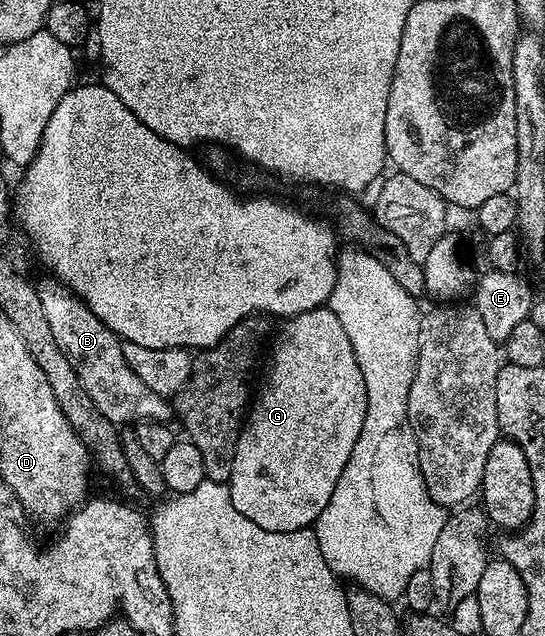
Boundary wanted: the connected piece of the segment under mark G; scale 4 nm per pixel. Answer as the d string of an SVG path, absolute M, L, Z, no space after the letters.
M325 306L323 308L315 308L314 310L306 310L302 314L285 319L284 324L280 328L280 333L276 336L276 345L272 348L272 365L268 368L268 377L264 380L264 385L259 385L258 391L255 393L254 399L250 404L250 411L245 419L244 428L240 431L238 438L238 450L234 450L234 470L232 477L228 480L227 486L230 490L230 498L234 502L234 510L238 510L238 514L242 514L246 518L250 518L250 522L262 526L262 530L270 530L271 532L289 532L290 530L302 530L303 528L312 528L316 523L316 519L322 514L322 510L326 510L326 502L330 502L330 494L334 494L334 486L338 486L338 478L342 478L342 470L346 470L346 462L350 462L350 453L354 451L354 442L358 442L358 434L362 434L362 422L366 422L366 382L362 378L362 370L358 366L358 358L354 358L354 346L350 346L350 338L346 338L346 330L342 330L342 322L338 322L338 314L334 314L331 308Z

